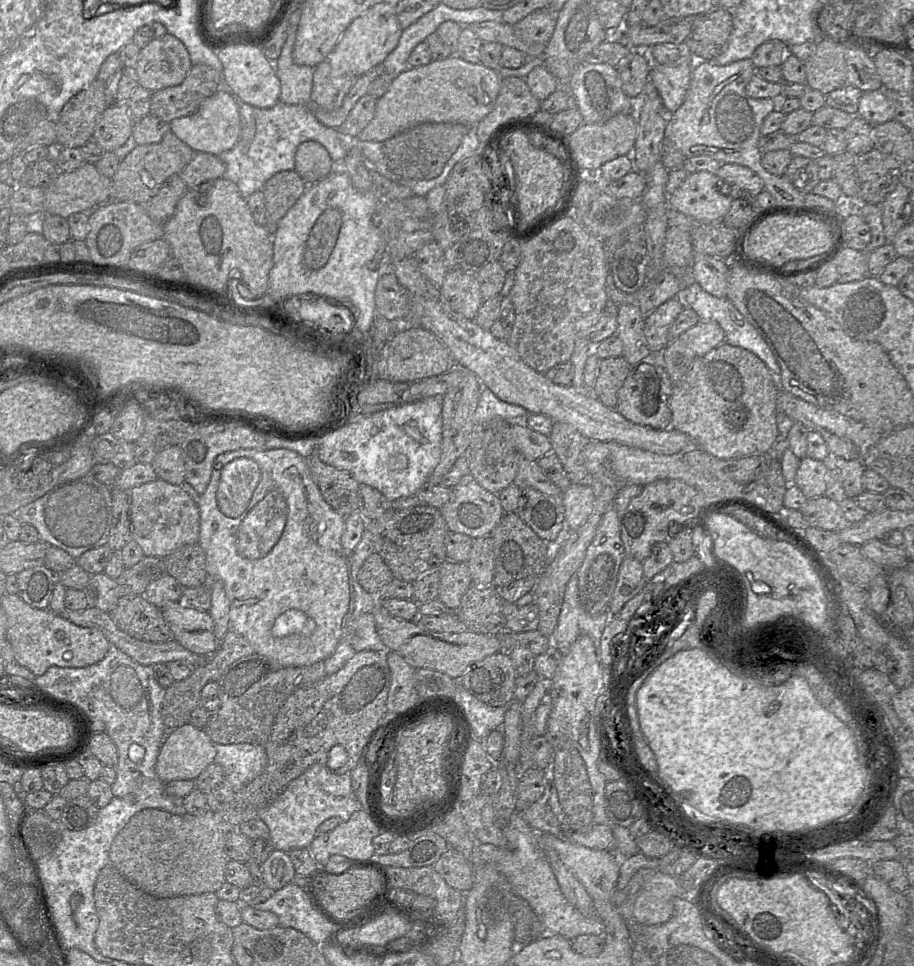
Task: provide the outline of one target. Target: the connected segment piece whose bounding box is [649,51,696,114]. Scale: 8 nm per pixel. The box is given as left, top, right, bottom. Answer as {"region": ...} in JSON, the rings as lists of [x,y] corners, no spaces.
{"region":[[[684,51],[675,63],[653,64],[649,80],[659,93],[667,114],[676,111],[684,102],[695,63],[695,58]]]}

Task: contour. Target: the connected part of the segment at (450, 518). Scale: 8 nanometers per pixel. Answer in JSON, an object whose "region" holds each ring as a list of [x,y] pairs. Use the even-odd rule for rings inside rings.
{"region":[[[471,474],[464,476],[460,482],[451,489],[451,497],[449,501],[440,508],[440,512],[450,533],[461,533],[472,539],[488,536],[505,514],[500,504],[498,494],[485,490],[475,481]]]}

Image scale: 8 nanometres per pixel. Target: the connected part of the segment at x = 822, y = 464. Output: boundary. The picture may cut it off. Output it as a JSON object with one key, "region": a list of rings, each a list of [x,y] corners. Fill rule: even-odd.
{"region":[[[806,456],[800,459],[793,484],[802,491],[807,499],[824,496],[828,469],[829,461],[815,460]]]}

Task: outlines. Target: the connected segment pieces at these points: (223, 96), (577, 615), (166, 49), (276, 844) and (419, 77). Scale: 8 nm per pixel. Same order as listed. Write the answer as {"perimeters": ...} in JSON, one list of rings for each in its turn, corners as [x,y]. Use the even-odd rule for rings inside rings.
{"perimeters":[[[[221,88],[205,99],[195,113],[172,120],[170,131],[196,153],[207,152],[219,156],[232,149],[240,137],[241,118],[237,98],[227,88]]],[[[574,574],[567,583],[557,626],[551,642],[562,652],[565,651],[583,634],[591,637],[600,661],[600,640],[611,615],[590,615],[581,606],[578,596],[578,577]]],[[[167,32],[141,48],[135,66],[138,85],[150,92],[177,86],[186,78],[192,66],[185,45]]],[[[315,763],[292,780],[272,803],[260,809],[257,817],[267,825],[272,847],[288,853],[308,848],[325,820],[336,817],[342,823],[360,809],[361,804],[352,791],[350,772],[335,774],[324,765]]],[[[457,55],[432,60],[424,66],[408,67],[392,80],[386,93],[377,99],[374,117],[358,135],[358,139],[383,143],[395,135],[423,123],[459,123],[475,126],[492,111],[502,79],[497,70],[488,68],[481,63],[467,62]]]]}

